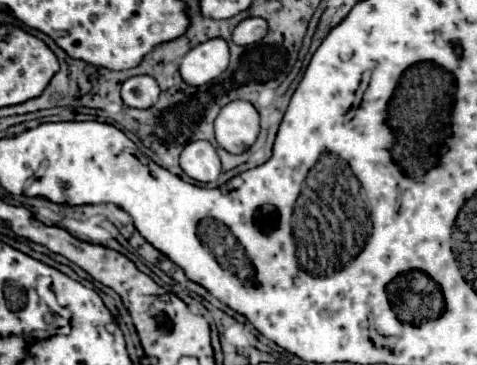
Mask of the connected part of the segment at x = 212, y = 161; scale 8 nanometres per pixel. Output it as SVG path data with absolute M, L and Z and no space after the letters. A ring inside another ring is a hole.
M190 142L180 154L180 168L198 182L214 182L220 174L220 158L216 148L206 142Z

